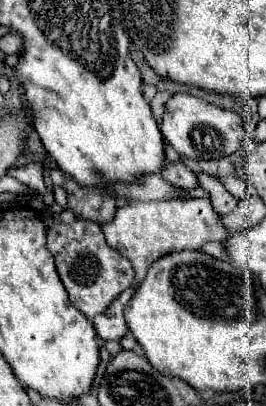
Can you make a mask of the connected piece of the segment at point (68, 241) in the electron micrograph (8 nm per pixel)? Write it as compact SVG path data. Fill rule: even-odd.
M78 219L68 225L54 223L48 229L46 247L56 259L56 271L66 291L70 293L70 303L80 309L88 319L102 315L124 289L132 287L134 271L130 261L106 245L104 233L98 223Z

